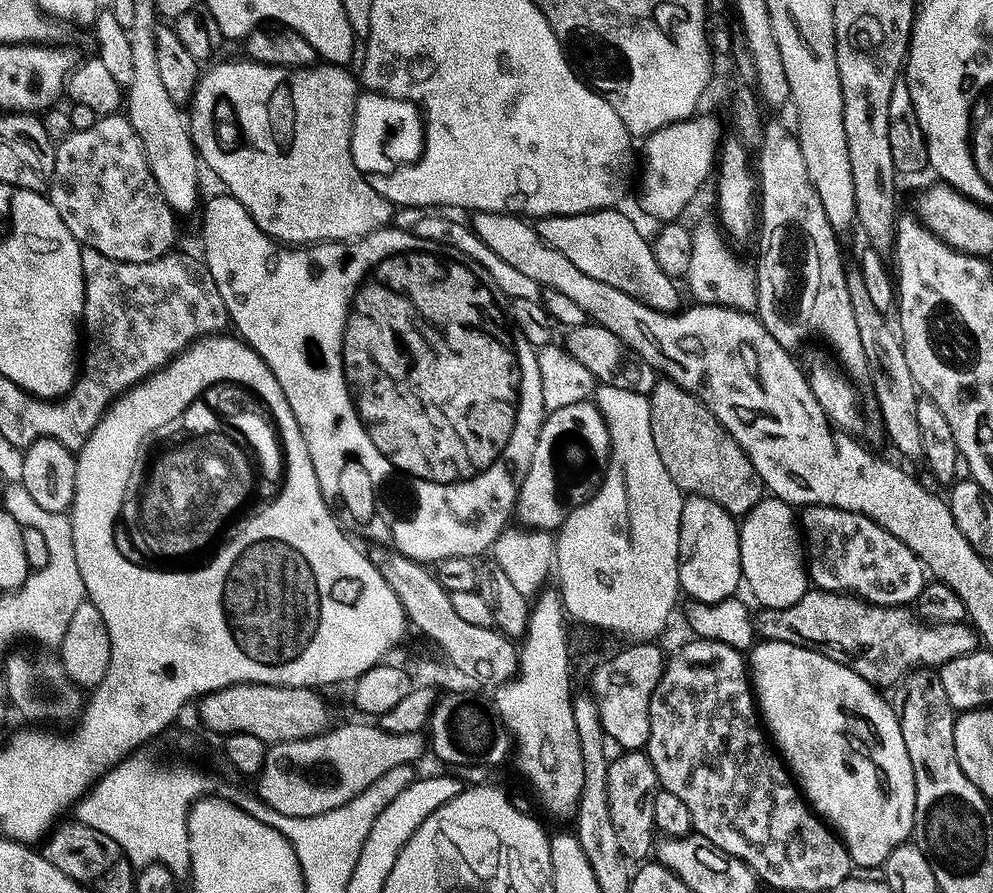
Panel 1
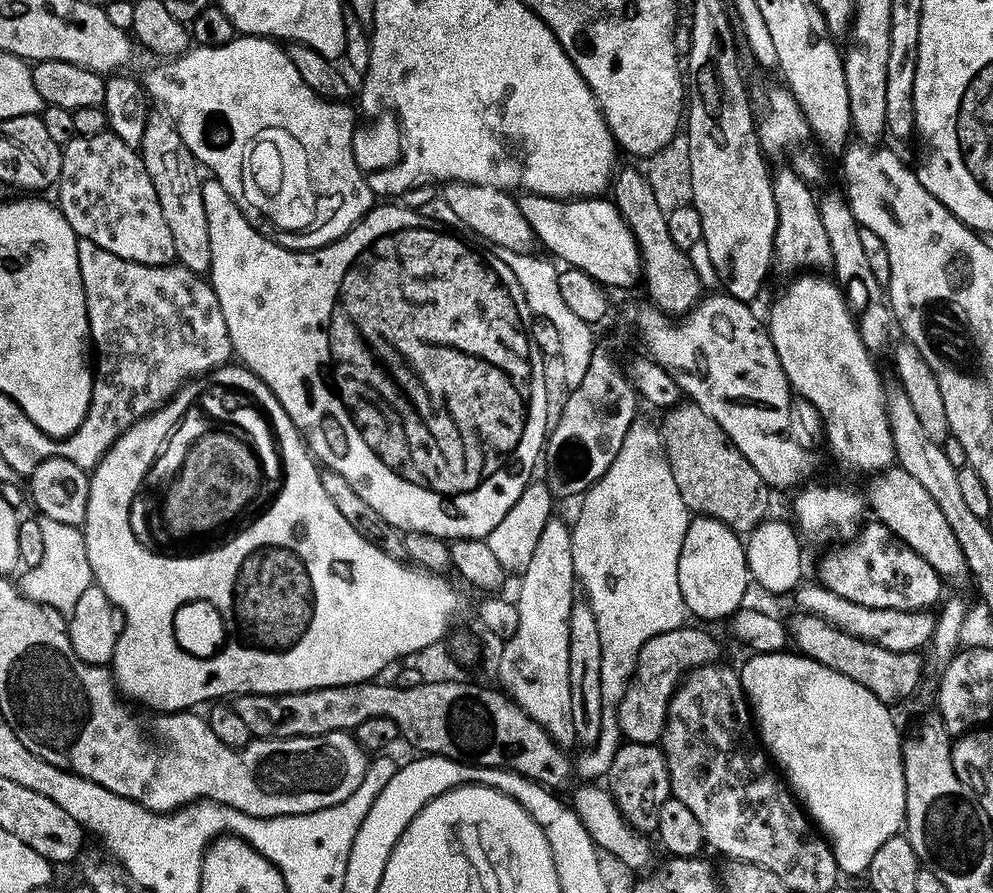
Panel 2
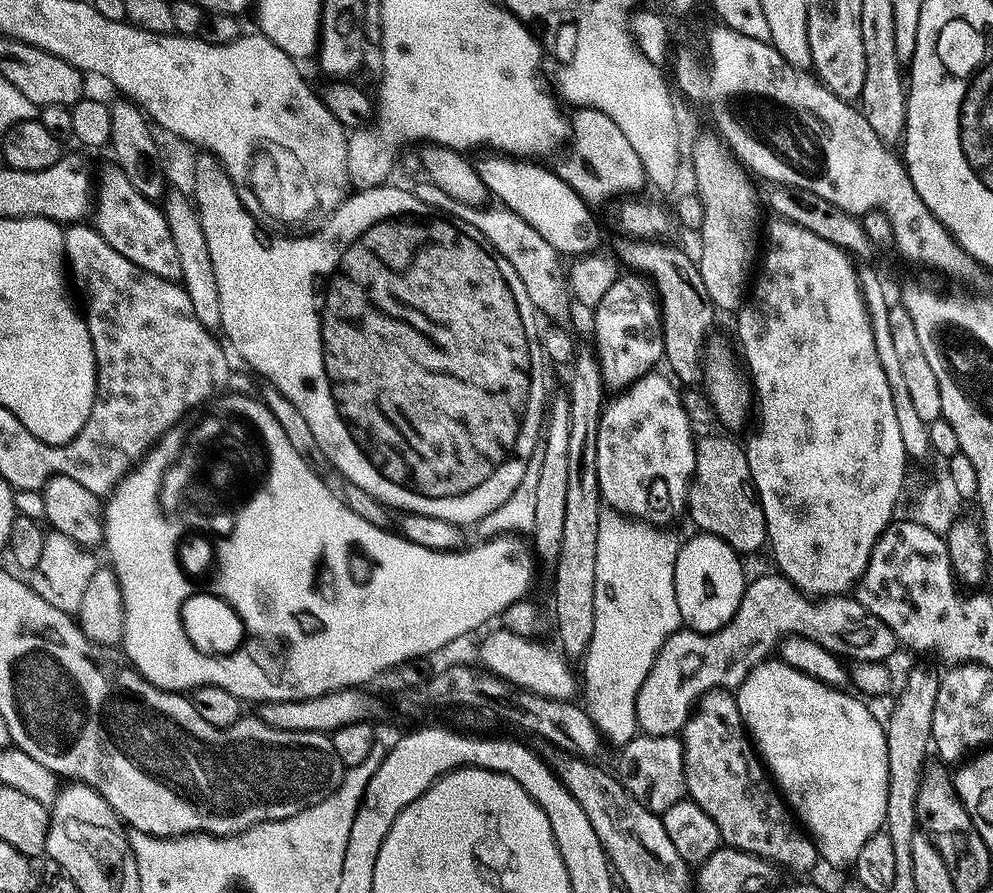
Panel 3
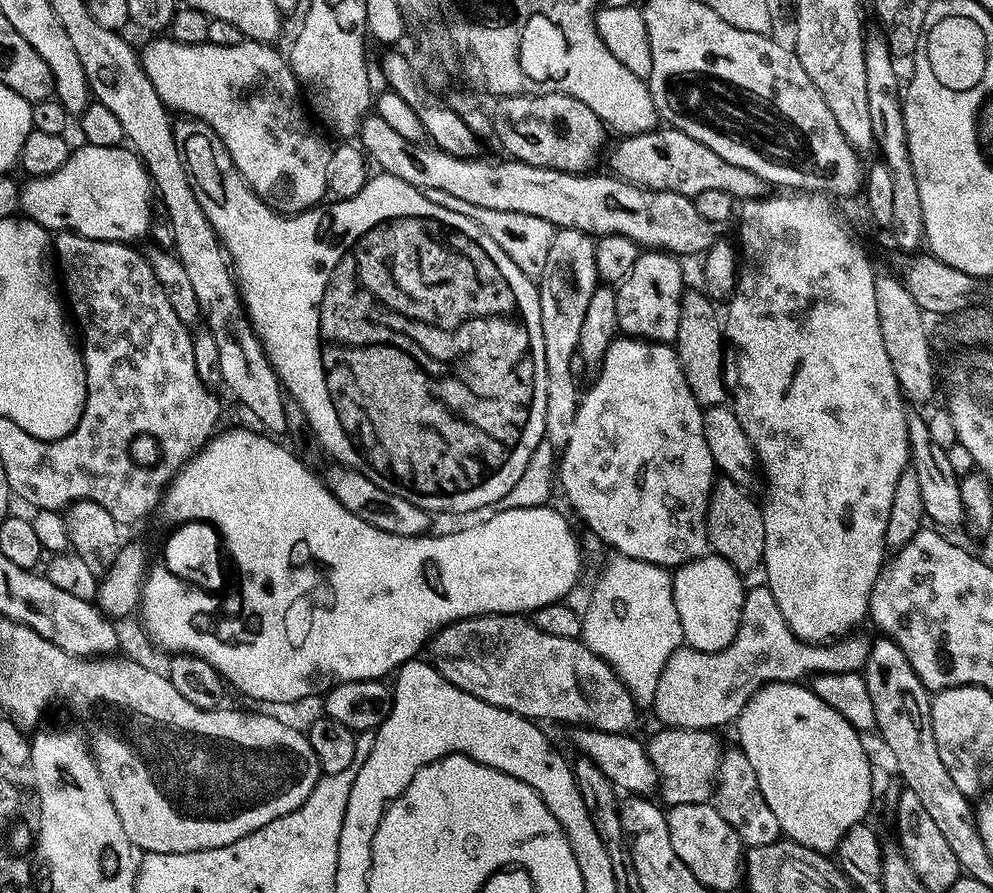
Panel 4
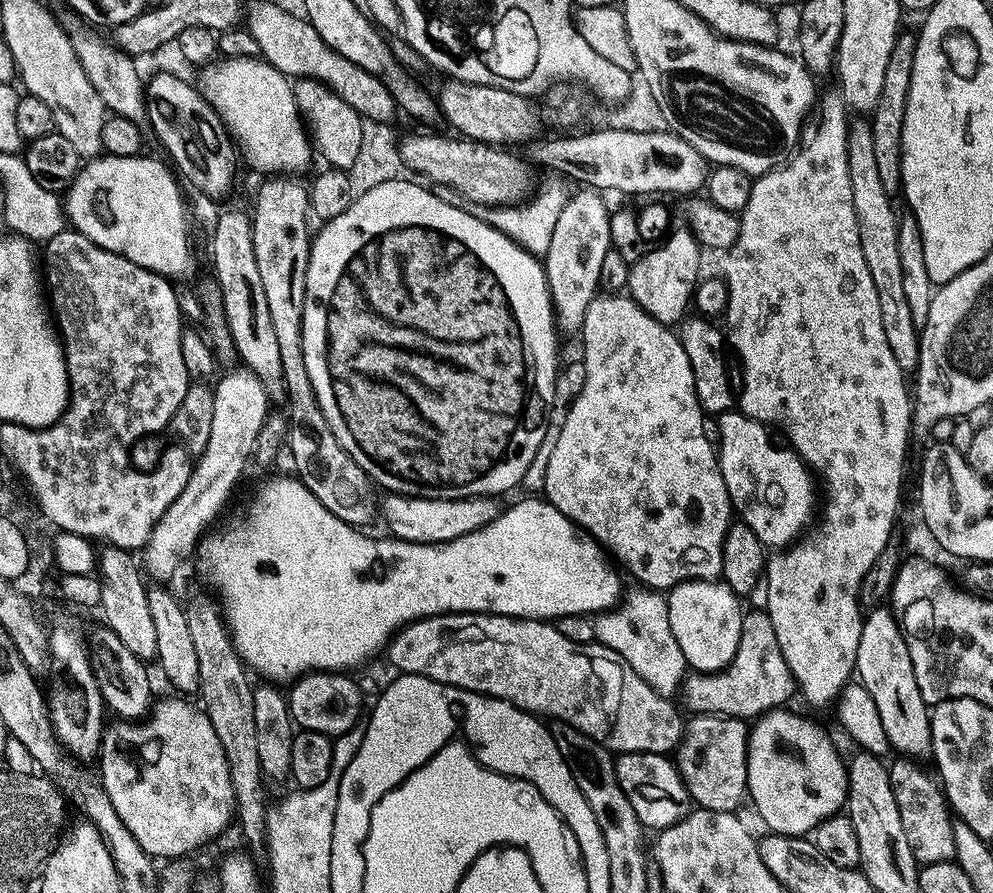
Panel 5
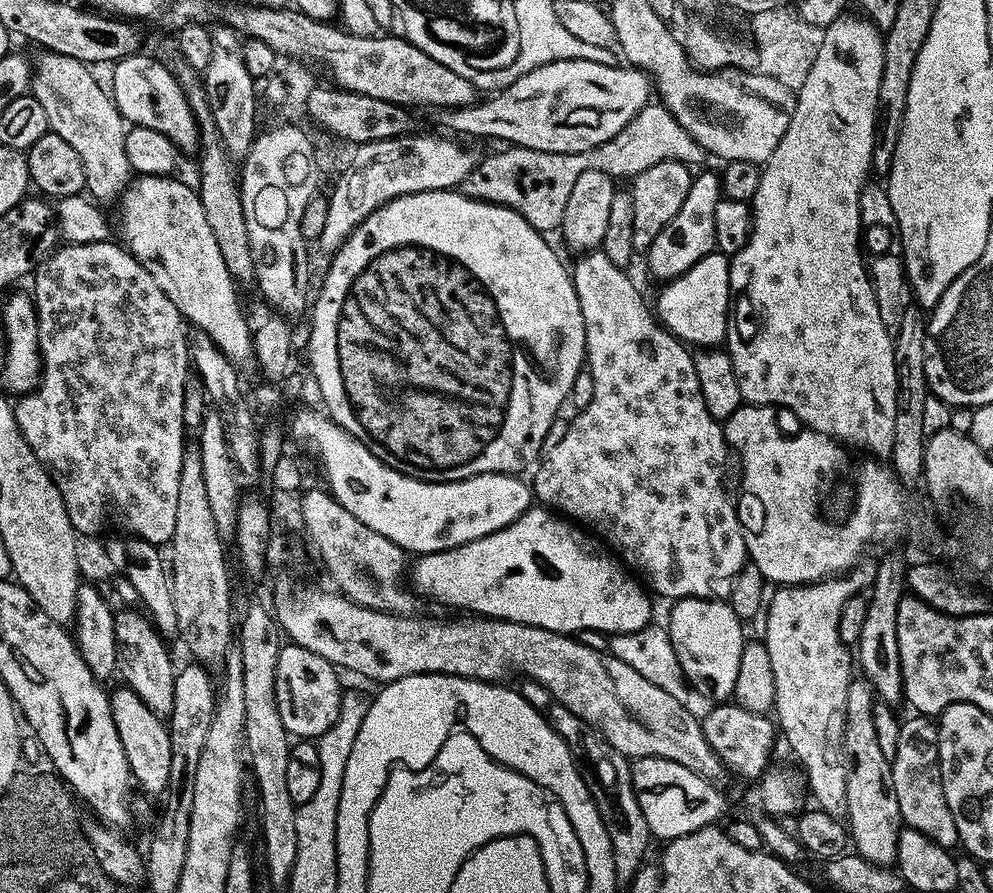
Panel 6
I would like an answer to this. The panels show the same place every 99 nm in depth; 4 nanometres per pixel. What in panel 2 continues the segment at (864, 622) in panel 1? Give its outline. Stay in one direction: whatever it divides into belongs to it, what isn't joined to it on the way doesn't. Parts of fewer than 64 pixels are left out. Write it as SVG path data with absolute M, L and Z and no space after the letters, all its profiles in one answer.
M808 613L800 614L792 624L790 622L790 636L801 655L858 682L887 704L908 699L922 680L924 664L926 668L925 659L923 662L919 653L890 651L874 643L866 643L840 628L834 628L820 616Z

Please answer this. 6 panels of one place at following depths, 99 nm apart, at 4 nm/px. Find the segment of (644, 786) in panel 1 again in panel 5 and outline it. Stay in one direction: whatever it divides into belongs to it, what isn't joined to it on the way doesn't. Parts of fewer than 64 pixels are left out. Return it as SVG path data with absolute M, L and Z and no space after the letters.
M693 715L687 721L684 741L674 756L674 763L679 768L693 805L697 809L705 808L711 812L739 813L748 796L748 738L750 728L743 720L732 720L729 716Z

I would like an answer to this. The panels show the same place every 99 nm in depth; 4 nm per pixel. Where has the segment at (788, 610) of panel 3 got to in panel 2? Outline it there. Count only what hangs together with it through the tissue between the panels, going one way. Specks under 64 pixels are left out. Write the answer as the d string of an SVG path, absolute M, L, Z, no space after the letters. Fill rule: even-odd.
M813 582L812 585L801 587L795 593L794 599L801 604L803 611L810 615L820 616L827 620L834 628L864 640L866 643L874 643L878 647L896 652L915 652L927 649L931 645L936 633L937 617L931 611L907 612L906 610L878 610L858 606L846 598L838 598L829 588ZM685 626L646 642L644 649L635 657L636 672L618 709L623 739L634 744L659 745L668 724L670 702L676 697L685 676L695 668L715 664L720 659L719 642L700 628Z

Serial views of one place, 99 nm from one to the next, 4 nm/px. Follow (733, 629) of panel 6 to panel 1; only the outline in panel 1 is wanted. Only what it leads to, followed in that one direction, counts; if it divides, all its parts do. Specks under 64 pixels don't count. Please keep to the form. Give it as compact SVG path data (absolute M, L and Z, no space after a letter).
M694 496L684 501L682 526L680 527L680 587L683 595L693 596L696 604L717 604L733 599L742 585L742 562L740 561L741 529L736 529L737 521L718 502Z

